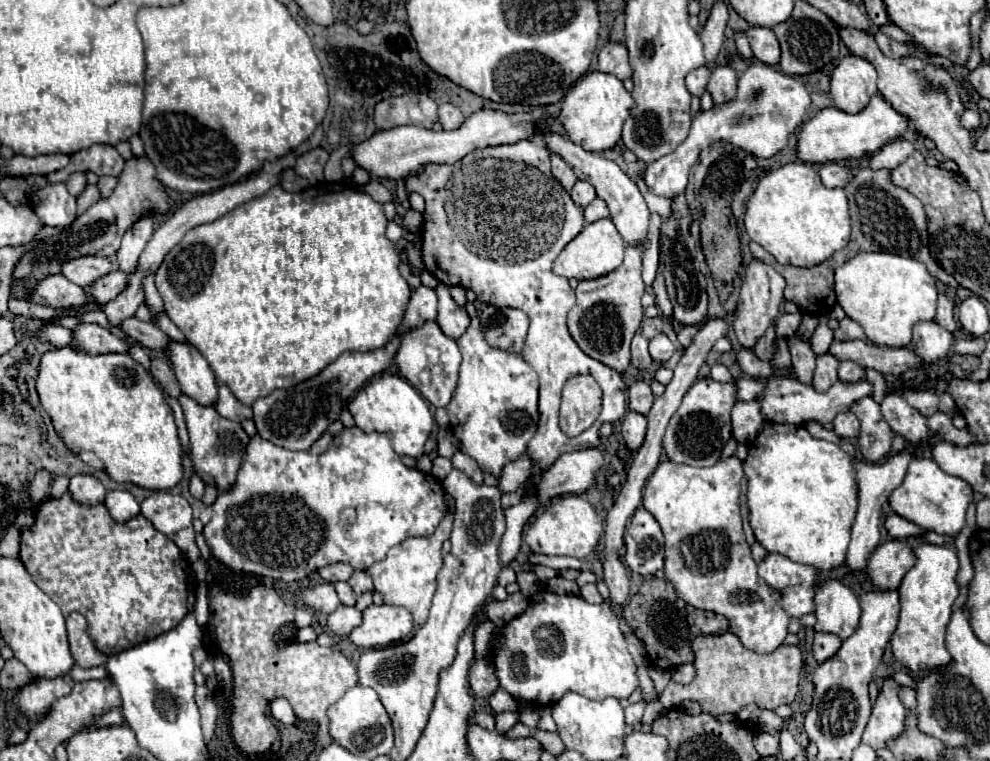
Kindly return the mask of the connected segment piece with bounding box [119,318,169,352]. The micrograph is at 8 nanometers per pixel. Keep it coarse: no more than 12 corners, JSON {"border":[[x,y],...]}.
{"border":[[127,318],[119,328],[137,344],[161,352],[169,336],[155,324]]}

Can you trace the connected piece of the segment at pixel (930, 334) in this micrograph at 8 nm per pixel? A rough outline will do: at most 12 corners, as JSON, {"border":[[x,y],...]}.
{"border":[[935,320],[913,328],[911,346],[923,362],[951,354],[953,334]]}

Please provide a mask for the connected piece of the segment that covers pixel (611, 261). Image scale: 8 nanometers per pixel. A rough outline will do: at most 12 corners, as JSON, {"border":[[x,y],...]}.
{"border":[[611,218],[591,222],[555,258],[553,272],[599,278],[623,262]]}

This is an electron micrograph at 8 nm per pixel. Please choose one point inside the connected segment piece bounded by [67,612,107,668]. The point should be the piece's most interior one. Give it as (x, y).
(86, 655)

